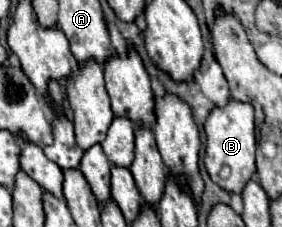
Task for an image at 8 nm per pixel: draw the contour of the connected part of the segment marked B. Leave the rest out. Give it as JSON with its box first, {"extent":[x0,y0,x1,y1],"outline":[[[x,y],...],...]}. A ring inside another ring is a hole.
{"extent":[204,98,256,194],"outline":[[[230,98],[226,102],[226,106],[212,108],[206,122],[204,122],[204,132],[206,132],[204,166],[210,174],[210,178],[218,186],[222,186],[224,190],[240,194],[244,184],[256,172],[256,164],[254,164],[256,138],[254,138],[254,110],[252,110],[252,104]]]}

